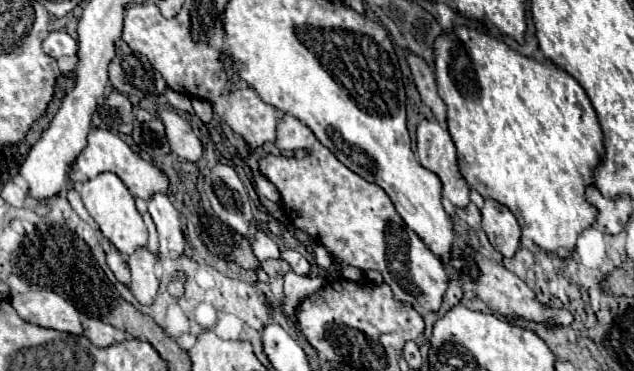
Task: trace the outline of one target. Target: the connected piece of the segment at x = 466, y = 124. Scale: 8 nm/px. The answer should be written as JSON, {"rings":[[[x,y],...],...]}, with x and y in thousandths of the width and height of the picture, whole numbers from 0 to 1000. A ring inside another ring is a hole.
{"rings":[[[724,70],[711,92],[702,86],[689,102],[689,113],[686,113],[686,205],[689,205],[692,259],[699,264],[699,275],[705,286],[705,334],[708,334],[708,361],[721,394],[724,453],[727,453],[727,469],[737,485],[737,496],[743,507],[749,507],[762,534],[774,534],[774,539],[800,555],[812,577],[819,609],[825,615],[825,642],[841,647],[856,679],[875,685],[879,674],[891,674],[901,685],[907,674],[910,636],[942,593],[942,561],[935,561],[935,550],[926,544],[923,512],[935,496],[935,464],[942,458],[942,447],[948,442],[948,431],[954,420],[951,356],[948,356],[948,340],[938,318],[938,296],[935,296],[923,243],[894,194],[888,194],[875,173],[844,167],[841,156],[828,156],[828,151],[815,146],[812,135],[806,135],[797,113],[781,108],[781,102],[774,102],[762,86],[752,86],[746,75],[737,75],[737,70]]]}

